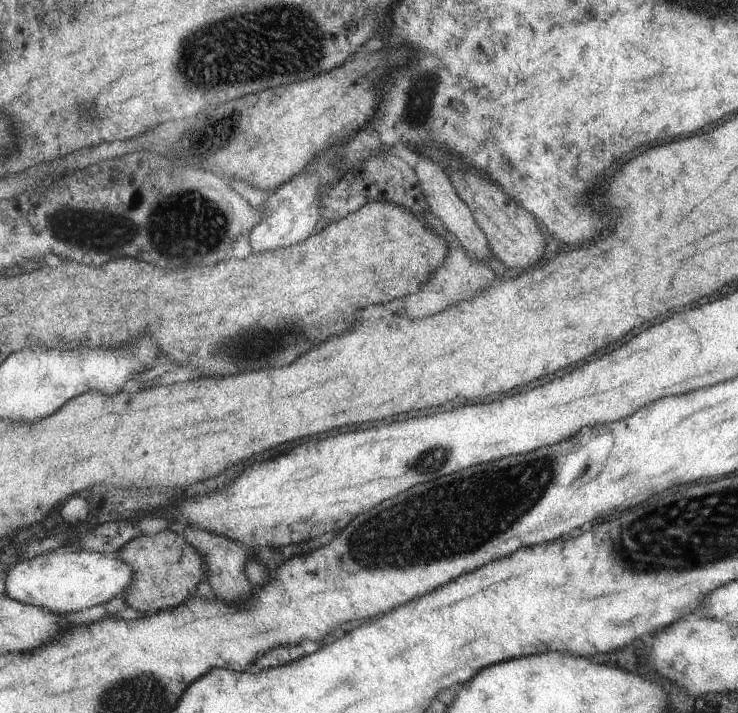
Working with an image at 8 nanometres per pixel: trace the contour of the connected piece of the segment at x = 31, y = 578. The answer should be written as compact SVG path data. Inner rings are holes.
M48 551L30 560L19 562L8 571L5 579L5 595L22 602L45 608L54 614L82 611L106 604L114 597L122 597L132 584L132 568L119 558L108 558L99 552Z

